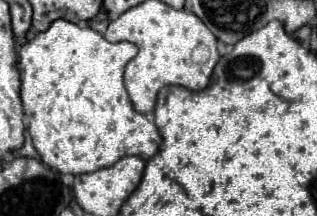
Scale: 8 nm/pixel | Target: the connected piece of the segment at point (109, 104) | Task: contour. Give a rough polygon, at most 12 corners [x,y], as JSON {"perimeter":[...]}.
{"perimeter":[[56,19],[18,49],[42,163],[80,175],[160,133],[122,83],[134,43]]}

